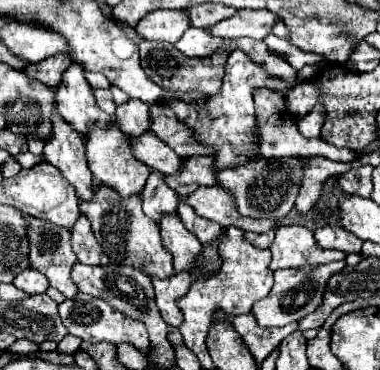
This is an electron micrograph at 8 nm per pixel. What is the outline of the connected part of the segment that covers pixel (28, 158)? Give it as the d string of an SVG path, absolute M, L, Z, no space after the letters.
M26 151L26 153L22 153L22 155L16 155L16 159L18 159L18 163L22 165L22 167L34 167L34 165L38 165L38 163L42 163L42 161L46 161L44 159L44 155L34 155L34 153L30 153L30 151Z

